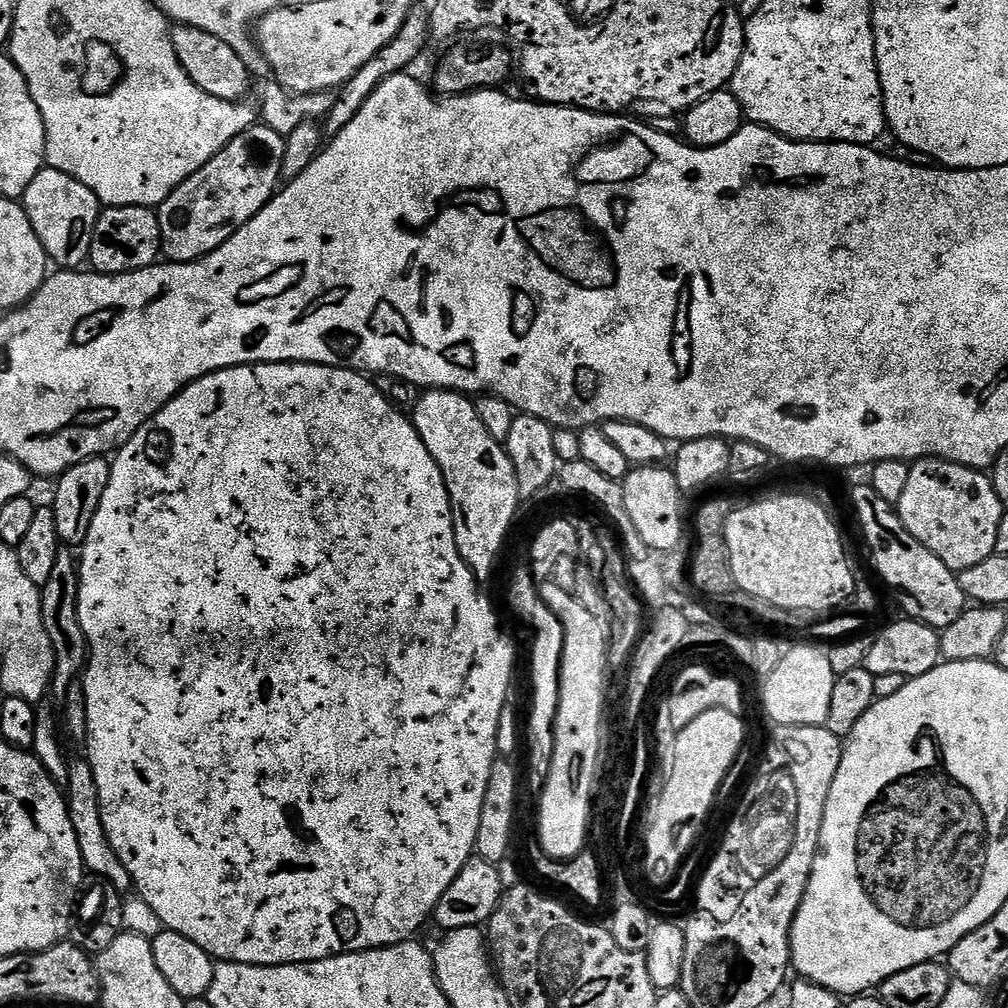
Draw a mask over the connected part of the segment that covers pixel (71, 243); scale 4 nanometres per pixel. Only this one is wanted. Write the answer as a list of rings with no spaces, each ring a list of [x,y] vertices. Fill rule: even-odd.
[[[45,166],[24,191],[22,207],[34,226],[34,234],[38,234],[42,246],[48,251],[49,261],[53,265],[64,270],[76,270],[87,261],[90,238],[94,234],[102,205],[81,180]]]

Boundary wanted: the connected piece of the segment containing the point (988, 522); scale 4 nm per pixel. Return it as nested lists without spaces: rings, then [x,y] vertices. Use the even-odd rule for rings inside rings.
[[[949,460],[915,461],[910,467],[910,479],[898,505],[906,530],[930,550],[952,572],[957,574],[986,562],[994,555],[998,542],[998,522],[1006,514],[991,475],[975,468],[967,468]]]

